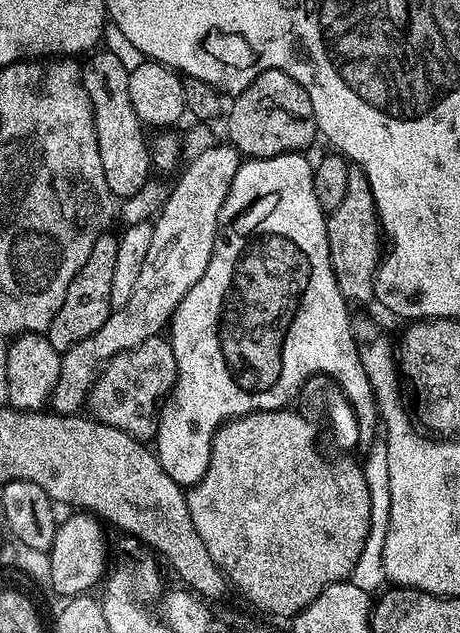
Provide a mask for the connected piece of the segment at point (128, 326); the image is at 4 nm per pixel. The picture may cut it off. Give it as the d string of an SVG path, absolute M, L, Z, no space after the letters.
M214 143L208 150L191 158L188 163L190 165L173 189L169 190L166 201L153 222L150 248L146 251L145 262L142 263L141 270L138 271L137 282L134 283L133 294L130 295L129 302L124 307L113 310L113 313L107 317L106 323L93 336L87 336L86 339L80 340L74 347L61 354L59 381L50 398L51 408L55 412L64 416L77 414L85 404L88 392L105 362L123 350L133 349L146 339L159 336L167 328L178 303L206 271L206 264L213 253L218 215L222 203L225 202L225 197L229 193L229 184L233 182L241 160L239 150L228 143L225 145Z

